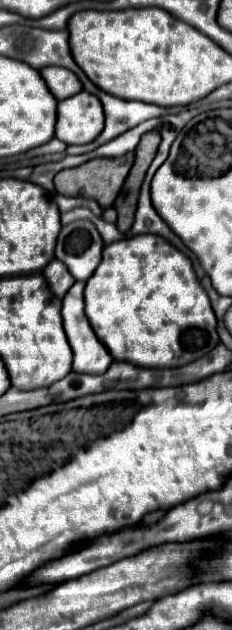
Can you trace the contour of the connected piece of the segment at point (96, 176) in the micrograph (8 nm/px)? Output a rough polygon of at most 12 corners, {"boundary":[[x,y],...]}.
{"boundary":[[133,153],[91,159],[55,175],[61,195],[111,207]]}

